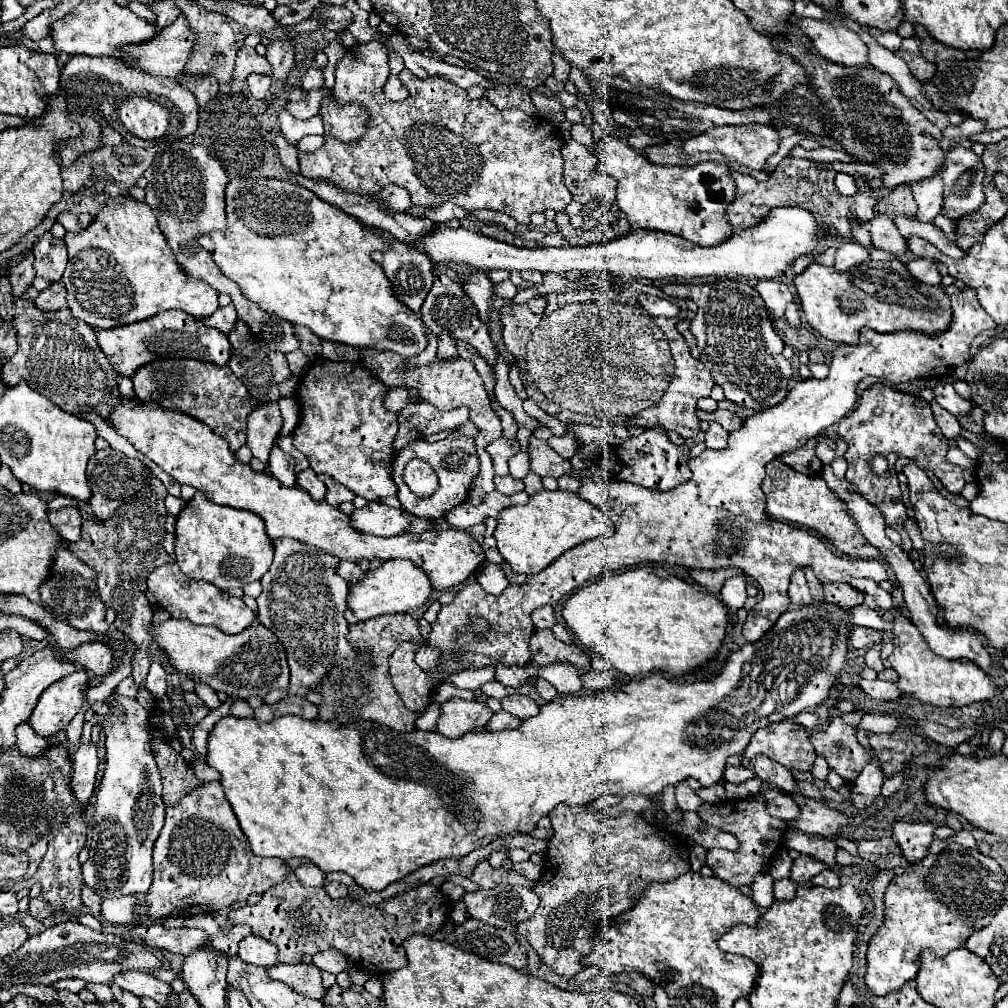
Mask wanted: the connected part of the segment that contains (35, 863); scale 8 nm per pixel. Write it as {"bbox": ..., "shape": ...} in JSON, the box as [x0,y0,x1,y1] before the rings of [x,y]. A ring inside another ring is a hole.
{"bbox":[27,837,47,879],"shape":[[[41,837],[35,845],[31,845],[27,849],[27,855],[29,855],[29,871],[27,871],[27,879],[35,875],[35,871],[39,869],[39,863],[43,861],[43,855],[47,851],[47,837]]]}

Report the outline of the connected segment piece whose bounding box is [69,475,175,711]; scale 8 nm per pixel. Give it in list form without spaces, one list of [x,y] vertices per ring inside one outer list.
[[[151,475],[149,481],[151,483],[145,485],[139,493],[135,493],[129,501],[125,501],[109,521],[101,523],[101,521],[84,520],[81,539],[75,543],[69,543],[69,551],[73,551],[73,555],[77,555],[85,565],[97,571],[97,591],[99,591],[101,601],[109,605],[111,609],[115,609],[117,613],[115,627],[135,643],[133,679],[139,687],[137,701],[147,711],[155,707],[155,697],[145,687],[145,679],[151,665],[149,647],[153,643],[153,637],[149,633],[153,611],[145,597],[147,575],[155,567],[175,561],[175,557],[163,549],[163,539],[167,535],[165,531],[167,489],[155,475]]]

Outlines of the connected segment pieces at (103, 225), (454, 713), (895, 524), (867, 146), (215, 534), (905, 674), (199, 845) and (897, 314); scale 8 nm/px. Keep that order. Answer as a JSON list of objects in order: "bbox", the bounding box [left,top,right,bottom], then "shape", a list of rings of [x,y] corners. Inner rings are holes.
[{"bbox":[63,197,217,329],"shape":[[[115,197],[95,215],[89,229],[69,233],[69,263],[63,273],[73,317],[95,329],[111,329],[149,319],[167,309],[183,309],[193,317],[217,311],[217,291],[203,281],[185,277],[147,203]]]},{"bbox":[437,699,493,737],"shape":[[[449,699],[441,705],[441,719],[437,729],[445,737],[461,737],[477,727],[485,727],[493,717],[493,711],[487,703],[481,701],[465,701],[465,699]]]},{"bbox":[837,385,965,533],"shape":[[[873,385],[861,393],[857,407],[839,421],[837,433],[843,435],[843,439],[847,441],[845,461],[849,463],[849,467],[845,479],[855,487],[857,493],[861,493],[869,503],[873,503],[883,513],[887,525],[891,525],[899,533],[903,533],[907,507],[901,499],[901,489],[897,487],[899,485],[897,471],[895,471],[897,457],[913,457],[921,469],[927,469],[933,475],[937,475],[951,493],[961,493],[965,485],[963,469],[945,459],[949,445],[939,425],[933,419],[933,411],[929,403],[919,399],[917,395],[903,393],[885,385]],[[877,453],[885,455],[889,461],[889,473],[883,477],[883,481],[881,477],[873,475],[869,467],[871,457]]]},{"bbox":[779,43,945,187],"shape":[[[781,43],[779,49],[793,55],[795,61],[807,69],[817,95],[831,113],[833,137],[855,159],[881,167],[885,187],[897,187],[903,183],[911,185],[935,175],[945,157],[945,153],[939,149],[941,129],[929,123],[925,115],[911,105],[911,101],[897,89],[897,83],[889,75],[877,71],[873,65],[837,65],[819,55],[813,57],[813,53],[805,51],[805,47]]]},{"bbox":[175,491,273,591],"shape":[[[197,491],[177,515],[175,539],[175,557],[179,569],[187,577],[195,581],[209,581],[223,591],[259,581],[273,561],[271,539],[265,533],[261,517],[243,509],[217,505],[201,491]]]},{"bbox":[889,610,995,707],"shape":[[[894,610],[893,635],[895,637],[895,651],[889,657],[891,667],[899,673],[897,687],[915,699],[919,699],[925,705],[933,707],[963,707],[975,701],[987,701],[995,695],[995,683],[993,679],[981,671],[975,663],[967,659],[949,661],[939,655],[935,655],[929,645],[923,641],[917,627],[901,612]]]},{"bbox":[145,781,293,923],"shape":[[[219,781],[201,783],[177,805],[167,807],[165,825],[153,845],[153,867],[153,883],[145,893],[151,923],[167,917],[215,915],[253,893],[265,893],[293,871],[285,861],[257,857],[249,849]]]},{"bbox":[795,259,951,343],"shape":[[[899,259],[869,261],[847,273],[837,273],[835,267],[811,263],[803,273],[795,275],[795,287],[811,329],[839,343],[857,343],[863,327],[879,333],[901,329],[939,333],[941,329],[947,329],[951,321],[951,305],[945,291],[913,279]]]}]

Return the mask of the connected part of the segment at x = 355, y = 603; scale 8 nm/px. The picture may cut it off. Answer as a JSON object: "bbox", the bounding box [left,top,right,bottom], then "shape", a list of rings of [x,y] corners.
{"bbox":[347,559,431,619],"shape":[[[389,559],[377,569],[369,569],[365,577],[349,583],[347,605],[359,619],[371,619],[385,613],[409,613],[421,607],[431,595],[429,577],[407,559]]]}

